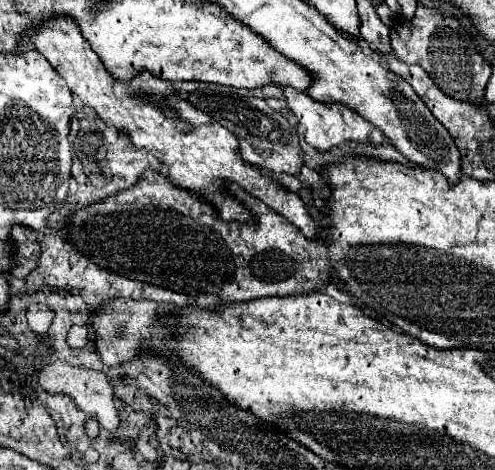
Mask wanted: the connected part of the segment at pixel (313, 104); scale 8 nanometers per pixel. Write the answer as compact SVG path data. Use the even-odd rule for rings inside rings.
M283 88L283 92L287 96L287 106L293 110L299 124L305 128L305 140L313 148L317 148L319 152L327 152L331 148L337 148L347 140L355 140L355 142L363 142L363 144L371 142L375 146L383 144L383 134L377 128L373 128L369 122L365 122L353 110L349 110L349 108L341 106L341 104L321 104L321 102L313 100L309 94L297 92L293 88Z

